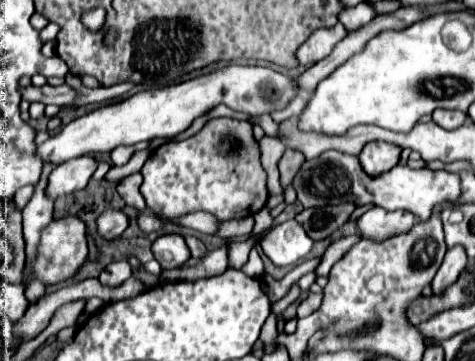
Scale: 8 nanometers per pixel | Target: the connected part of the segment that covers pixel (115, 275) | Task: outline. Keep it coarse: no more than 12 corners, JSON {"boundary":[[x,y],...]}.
{"boundary":[[126,260],[112,262],[100,272],[100,282],[120,286],[132,274]]}

